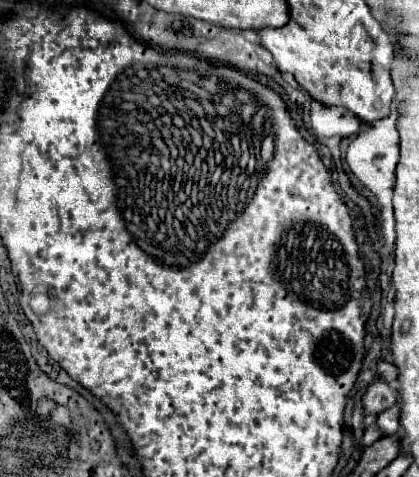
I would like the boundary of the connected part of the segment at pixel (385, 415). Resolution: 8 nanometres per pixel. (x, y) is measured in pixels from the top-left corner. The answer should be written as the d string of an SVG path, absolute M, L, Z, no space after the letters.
M390 407L390 409L386 409L386 411L382 411L378 415L376 425L382 429L384 437L386 435L394 435L398 431L398 413L400 413L398 407Z

